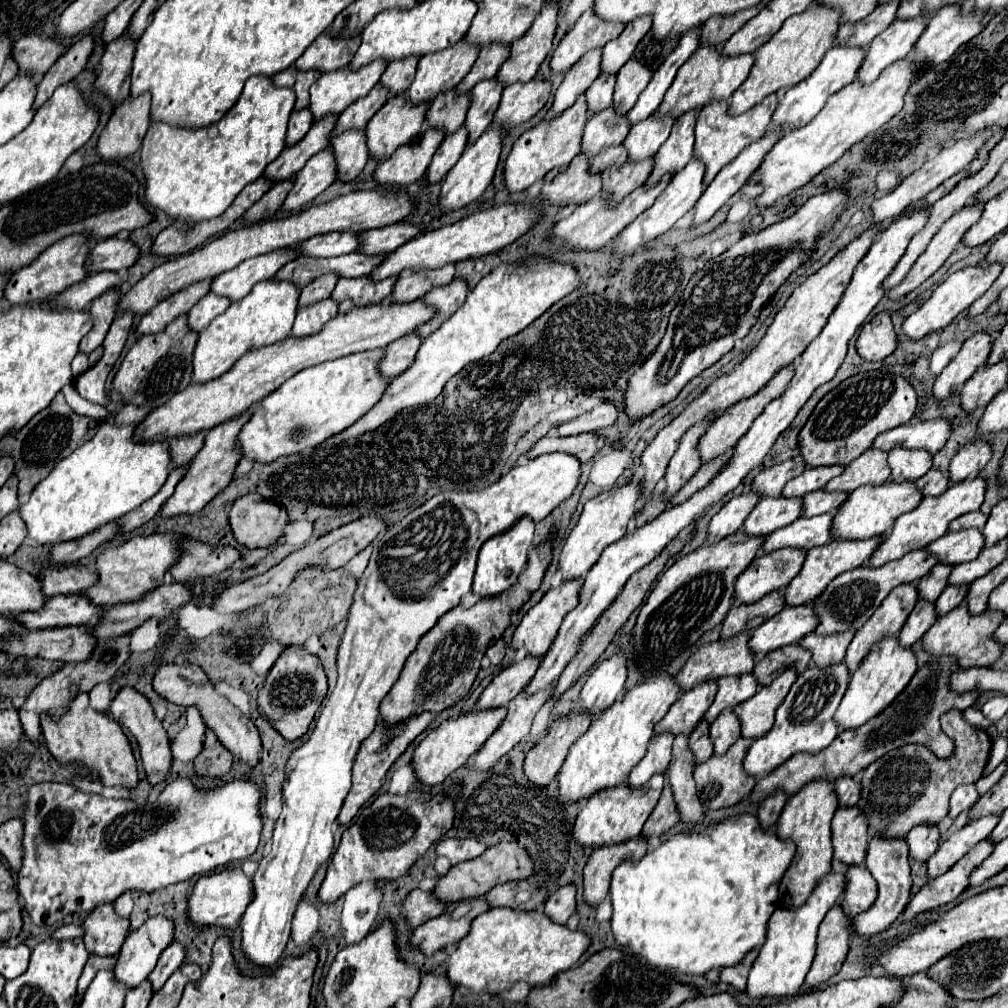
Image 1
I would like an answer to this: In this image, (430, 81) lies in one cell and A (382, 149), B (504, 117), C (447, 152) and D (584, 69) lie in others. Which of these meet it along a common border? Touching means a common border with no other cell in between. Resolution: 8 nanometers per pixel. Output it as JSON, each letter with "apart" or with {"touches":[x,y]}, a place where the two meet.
{"A":{"touches":[412,101]},"B":"apart","C":"apart","D":"apart"}

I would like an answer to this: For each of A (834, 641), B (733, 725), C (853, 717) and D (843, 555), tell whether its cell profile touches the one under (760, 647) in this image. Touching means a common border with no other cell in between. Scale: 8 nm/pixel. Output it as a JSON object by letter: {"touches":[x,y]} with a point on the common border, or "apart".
{"A":{"touches":[805,635]},"B":"apart","C":"apart","D":{"touches":[797,605]}}

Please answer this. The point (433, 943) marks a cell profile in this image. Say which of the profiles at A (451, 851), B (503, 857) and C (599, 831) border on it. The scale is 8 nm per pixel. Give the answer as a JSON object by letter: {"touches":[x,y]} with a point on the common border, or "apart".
{"A":"apart","B":{"touches":[465,899]},"C":"apart"}

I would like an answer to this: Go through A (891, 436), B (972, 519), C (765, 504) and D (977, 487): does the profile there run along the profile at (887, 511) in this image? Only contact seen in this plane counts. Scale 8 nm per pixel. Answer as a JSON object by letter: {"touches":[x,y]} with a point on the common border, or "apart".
{"A":"apart","B":"apart","C":"apart","D":{"touches":[900,515]}}

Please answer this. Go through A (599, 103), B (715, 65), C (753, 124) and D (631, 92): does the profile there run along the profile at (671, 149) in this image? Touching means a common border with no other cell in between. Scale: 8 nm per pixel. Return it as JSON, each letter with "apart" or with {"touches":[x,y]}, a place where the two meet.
{"A":"apart","B":{"touches":[685,113]},"C":{"touches":[694,130]},"D":"apart"}

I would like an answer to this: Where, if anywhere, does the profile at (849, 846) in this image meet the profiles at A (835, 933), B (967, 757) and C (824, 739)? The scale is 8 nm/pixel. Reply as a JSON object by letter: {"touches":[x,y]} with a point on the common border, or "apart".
{"A":"apart","B":{"touches":[865,818]},"C":"apart"}

